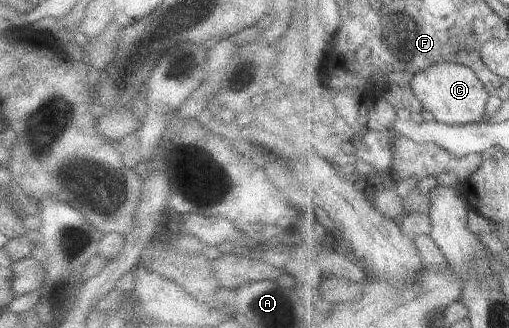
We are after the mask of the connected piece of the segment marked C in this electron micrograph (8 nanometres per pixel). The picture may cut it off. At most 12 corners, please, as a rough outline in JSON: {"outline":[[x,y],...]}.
{"outline":[[473,68],[411,75],[423,108],[456,126],[485,120],[491,94]]}

